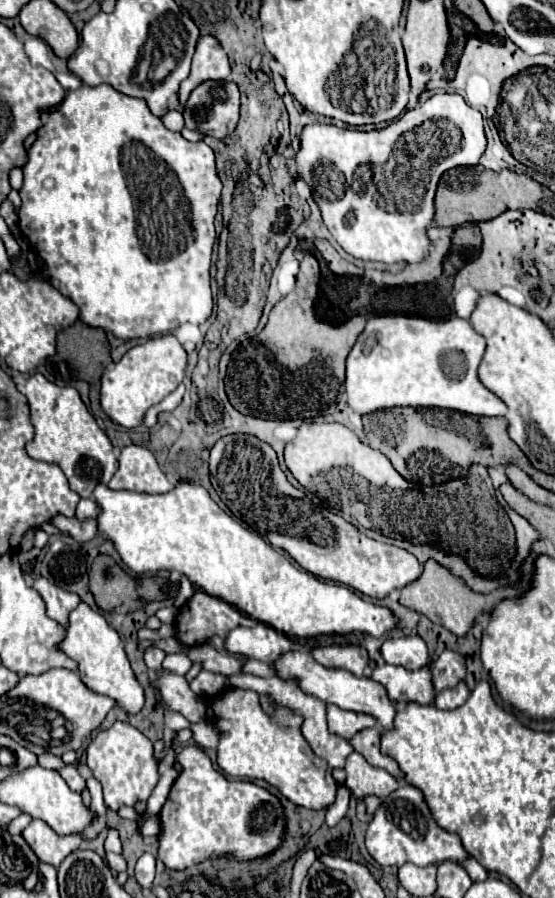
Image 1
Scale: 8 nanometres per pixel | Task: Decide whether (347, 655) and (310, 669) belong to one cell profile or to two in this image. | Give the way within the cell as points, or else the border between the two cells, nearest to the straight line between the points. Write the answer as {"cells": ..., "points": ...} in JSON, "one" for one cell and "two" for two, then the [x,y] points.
{"cells":"two","points":[[311,651],[312,656],[326,668],[346,670],[346,672],[351,672],[354,676],[359,677],[366,675]]}

